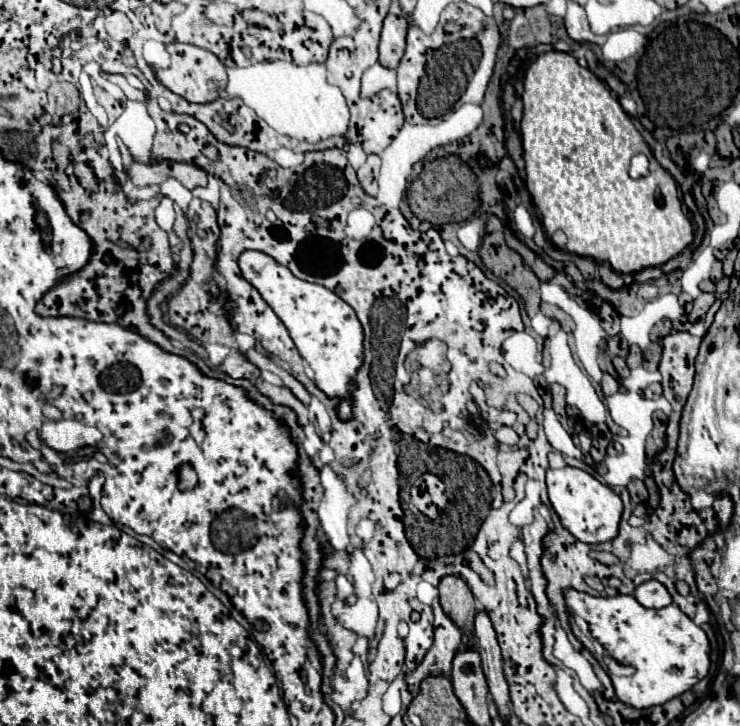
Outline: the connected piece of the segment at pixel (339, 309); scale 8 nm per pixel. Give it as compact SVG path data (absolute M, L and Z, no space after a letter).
M253 252L253 256L241 258L239 266L243 278L259 290L263 300L277 312L289 330L299 354L311 364L317 386L327 396L343 398L339 404L339 416L349 418L351 402L345 398L353 392L351 380L363 362L363 328L355 310L325 286L299 280L289 268L281 266L263 252Z

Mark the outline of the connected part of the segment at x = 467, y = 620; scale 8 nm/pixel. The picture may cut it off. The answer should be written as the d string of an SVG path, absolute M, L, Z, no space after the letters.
M445 576L439 582L439 602L443 612L461 628L461 632L471 634L477 602L459 576Z

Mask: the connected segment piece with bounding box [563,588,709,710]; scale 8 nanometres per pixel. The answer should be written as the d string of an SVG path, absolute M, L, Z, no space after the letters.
M567 588L563 592L567 608L575 614L579 614L587 624L591 634L601 642L607 656L611 656L617 664L627 664L635 668L633 676L611 676L615 696L633 708L651 708L669 702L675 696L681 696L683 692L691 690L699 680L703 680L709 672L709 640L705 632L687 618L685 612L679 610L677 604L669 604L659 610L643 608L633 596L591 596L585 592L577 592L573 588Z

